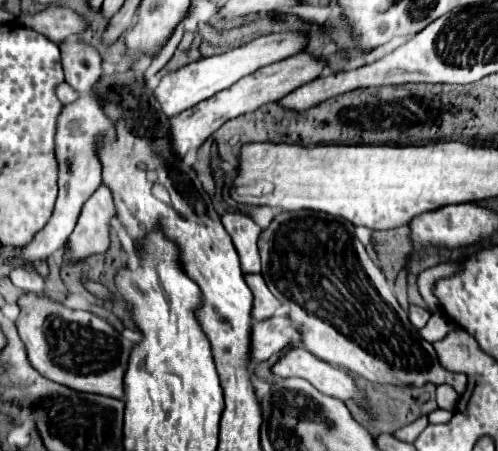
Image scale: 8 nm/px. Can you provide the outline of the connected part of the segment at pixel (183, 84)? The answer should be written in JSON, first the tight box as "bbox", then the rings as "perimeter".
{"bbox":[152,32,306,118],"perimeter":[[[292,32],[260,36],[260,38],[244,44],[244,46],[238,46],[238,48],[232,48],[232,50],[224,52],[224,54],[216,54],[216,56],[210,56],[210,58],[190,62],[190,64],[178,68],[174,74],[164,74],[160,78],[160,82],[152,88],[152,94],[158,100],[160,110],[168,118],[172,118],[172,116],[196,106],[198,102],[214,96],[216,92],[230,88],[242,76],[248,76],[248,74],[256,72],[262,66],[268,66],[272,62],[278,62],[278,60],[284,60],[288,56],[298,54],[304,48],[304,44],[306,44],[306,38],[300,36],[300,34],[292,34]]]}

